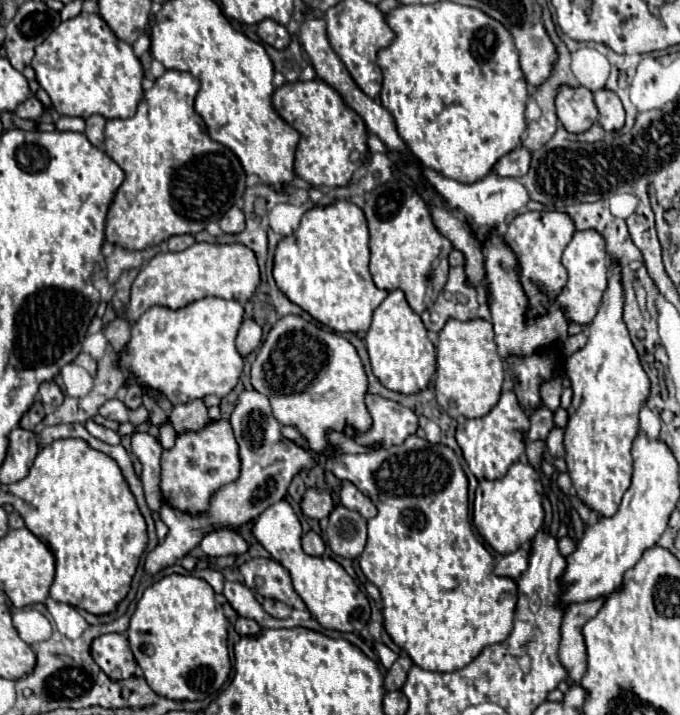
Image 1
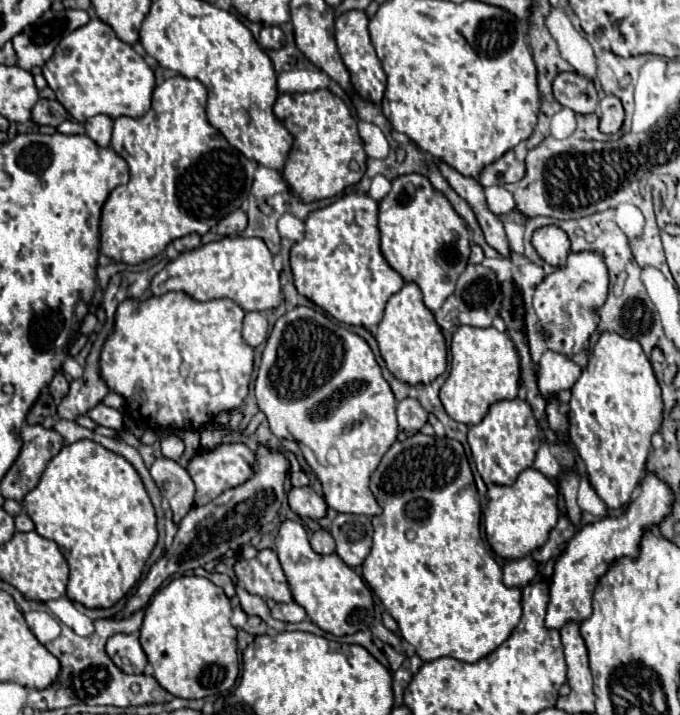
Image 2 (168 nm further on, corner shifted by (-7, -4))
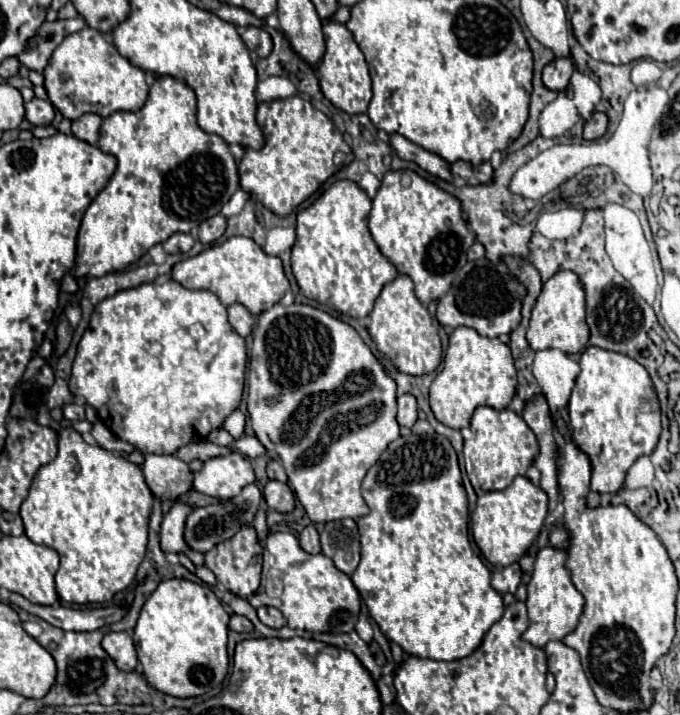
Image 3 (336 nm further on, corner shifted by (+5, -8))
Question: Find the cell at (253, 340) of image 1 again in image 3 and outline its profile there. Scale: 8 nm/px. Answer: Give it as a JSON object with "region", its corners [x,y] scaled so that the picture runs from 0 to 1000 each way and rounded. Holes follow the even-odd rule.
{"region":[[[347,422],[347,425],[335,428],[335,450],[353,470],[365,470],[374,456],[374,442],[365,436],[365,431],[359,431],[356,425]]]}

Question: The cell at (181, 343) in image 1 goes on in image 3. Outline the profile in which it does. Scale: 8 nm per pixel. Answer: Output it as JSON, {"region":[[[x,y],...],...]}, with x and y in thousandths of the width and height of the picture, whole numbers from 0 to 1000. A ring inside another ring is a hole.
{"region":[[[247,392],[241,397],[212,394],[200,403],[176,406],[168,414],[150,420],[132,445],[132,456],[126,459],[121,476],[115,478],[115,492],[109,501],[112,509],[112,537],[109,537],[109,509],[106,509],[106,526],[100,534],[100,543],[109,554],[121,554],[129,568],[135,568],[144,579],[144,585],[153,590],[156,599],[165,601],[165,607],[174,607],[176,615],[194,621],[209,635],[259,635],[265,624],[274,624],[279,618],[300,615],[309,601],[324,599],[326,590],[353,568],[356,545],[359,545],[359,520],[362,520],[362,476],[347,467],[335,450],[332,428],[306,406],[279,406],[262,397],[259,392]]]}

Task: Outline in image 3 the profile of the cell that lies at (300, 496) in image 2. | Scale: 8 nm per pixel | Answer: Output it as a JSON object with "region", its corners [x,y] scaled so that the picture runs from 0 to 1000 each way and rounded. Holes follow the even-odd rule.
{"region":[[[394,671],[385,691],[388,691],[394,710],[403,710],[409,716],[426,716],[432,710],[432,691],[429,691],[426,680],[418,674]]]}

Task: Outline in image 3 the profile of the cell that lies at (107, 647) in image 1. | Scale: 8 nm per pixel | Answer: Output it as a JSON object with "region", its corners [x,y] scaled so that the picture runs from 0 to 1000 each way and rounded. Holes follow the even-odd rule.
{"region":[[[159,884],[150,892],[150,906],[162,915],[162,920],[171,926],[176,937],[194,940],[200,934],[200,903],[188,884]]]}

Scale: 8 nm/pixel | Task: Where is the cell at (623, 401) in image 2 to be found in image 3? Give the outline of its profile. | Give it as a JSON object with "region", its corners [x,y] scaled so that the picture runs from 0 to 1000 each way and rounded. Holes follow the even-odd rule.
{"region":[[[865,484],[856,492],[853,515],[856,515],[856,520],[847,529],[847,540],[844,540],[838,562],[835,562],[841,610],[871,646],[868,685],[882,688],[882,691],[891,691],[891,688],[903,691],[918,677],[924,655],[941,638],[956,638],[962,632],[968,613],[971,613],[971,562],[968,562],[959,529],[950,520],[950,515],[918,495],[894,492],[894,490],[885,490],[876,484]]]}

